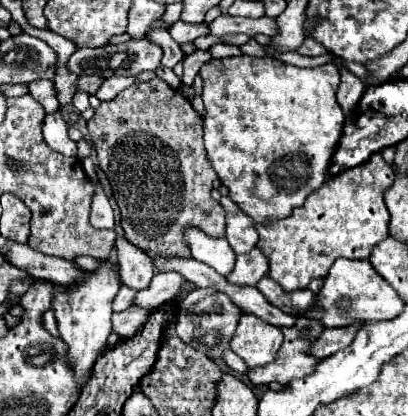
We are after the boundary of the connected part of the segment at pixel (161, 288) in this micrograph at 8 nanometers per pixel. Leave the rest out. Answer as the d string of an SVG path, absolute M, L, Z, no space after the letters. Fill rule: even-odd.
M156 272L150 286L146 290L140 290L134 298L136 306L146 306L146 308L158 308L166 302L180 302L196 290L196 286L180 276L178 272Z

